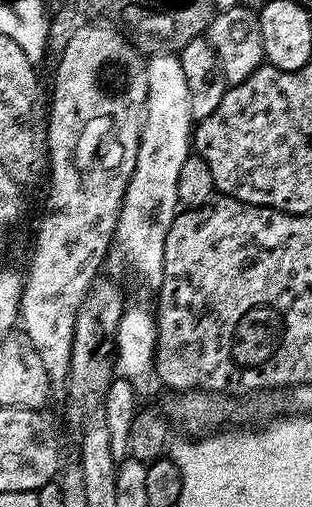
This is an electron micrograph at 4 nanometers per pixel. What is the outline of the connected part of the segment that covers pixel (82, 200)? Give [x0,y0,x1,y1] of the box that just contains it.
[20,21,148,384]

